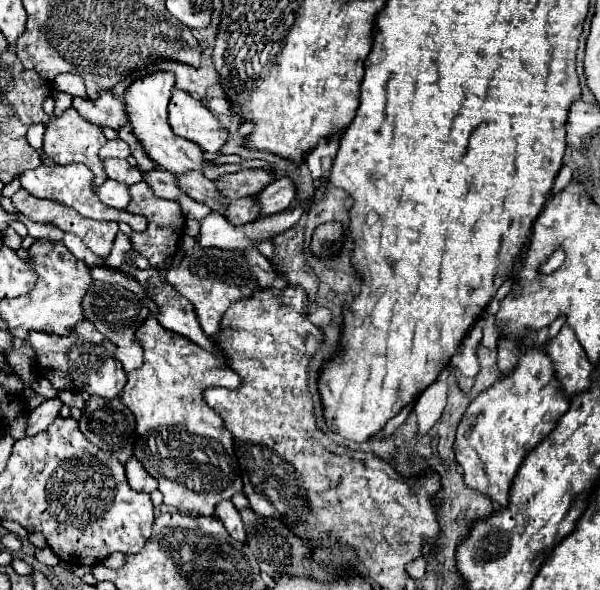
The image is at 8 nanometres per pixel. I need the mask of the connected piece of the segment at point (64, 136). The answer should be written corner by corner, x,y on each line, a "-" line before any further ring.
68,108
68,110
64,110
62,116
52,116
50,122
46,124
42,150
56,164
72,164
72,162
86,164
94,172
94,186
100,186
106,180
106,172
102,168
102,160
98,156
98,150
104,144
106,144
106,138
102,134
102,130
98,126
86,122
74,108

